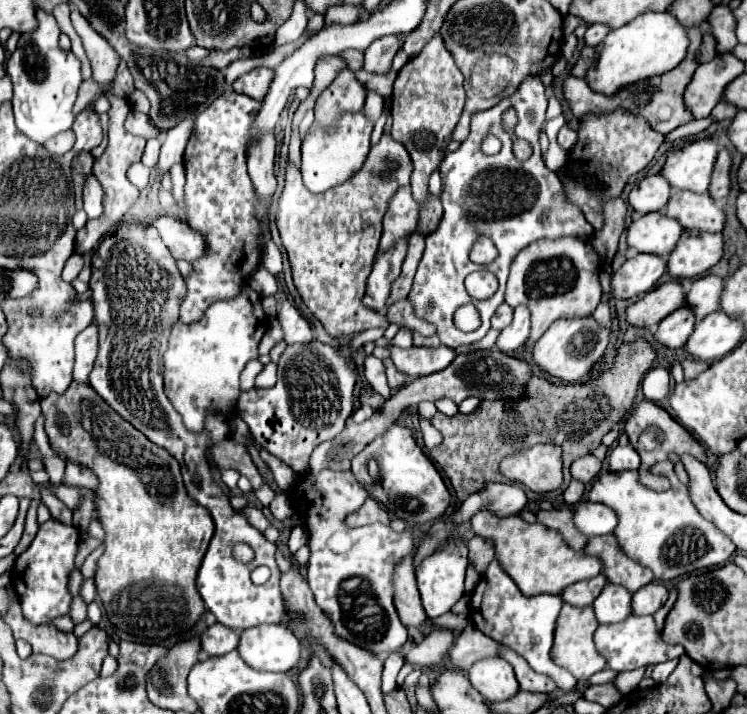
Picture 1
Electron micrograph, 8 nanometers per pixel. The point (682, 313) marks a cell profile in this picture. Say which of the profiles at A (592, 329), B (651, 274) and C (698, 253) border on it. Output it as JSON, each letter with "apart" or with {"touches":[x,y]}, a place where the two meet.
{"A":"apart","B":"apart","C":"apart"}

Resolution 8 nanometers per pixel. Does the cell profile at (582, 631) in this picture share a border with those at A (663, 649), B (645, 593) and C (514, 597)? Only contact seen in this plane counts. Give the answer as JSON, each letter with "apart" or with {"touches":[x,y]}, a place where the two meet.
{"A":{"touches":[596,648]},"B":"apart","C":{"touches":[551,648]}}

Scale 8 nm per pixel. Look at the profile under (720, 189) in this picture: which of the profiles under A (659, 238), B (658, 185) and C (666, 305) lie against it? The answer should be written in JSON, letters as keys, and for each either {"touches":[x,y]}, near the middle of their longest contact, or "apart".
{"A":"apart","B":"apart","C":"apart"}

